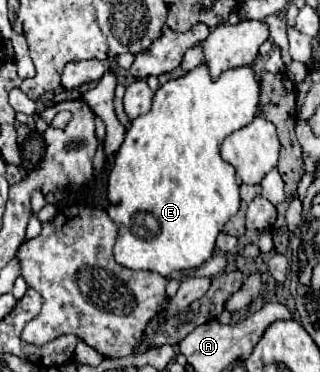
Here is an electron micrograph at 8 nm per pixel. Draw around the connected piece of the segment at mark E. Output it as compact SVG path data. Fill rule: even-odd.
M205 64L187 72L177 80L163 84L153 98L153 106L145 116L135 118L125 140L115 154L109 172L109 218L117 224L119 236L113 248L115 262L131 270L157 272L163 278L181 270L199 268L213 254L217 234L225 222L240 208L240 184L231 164L221 160L219 148L233 130L247 126L259 110L259 82L251 66L233 68L221 74L219 80L209 78Z

